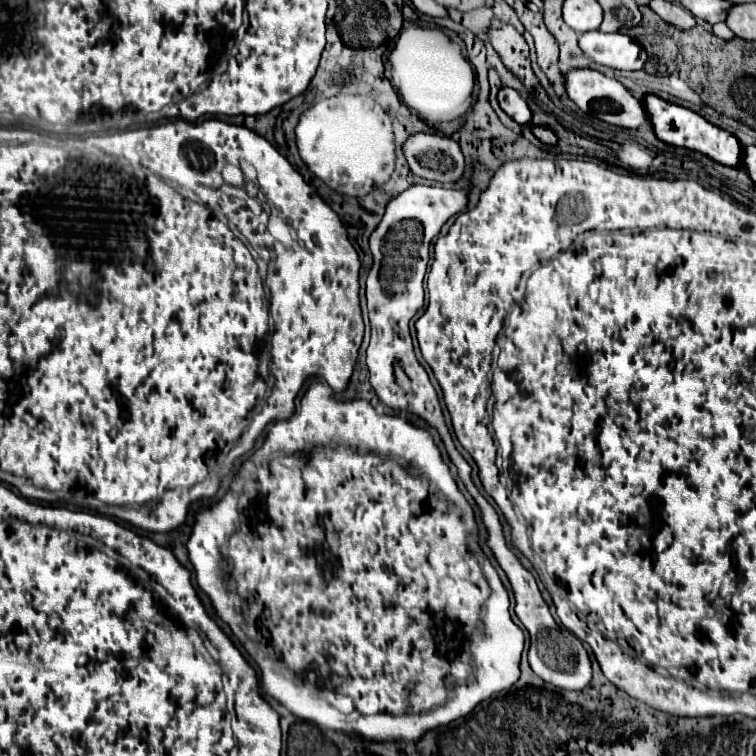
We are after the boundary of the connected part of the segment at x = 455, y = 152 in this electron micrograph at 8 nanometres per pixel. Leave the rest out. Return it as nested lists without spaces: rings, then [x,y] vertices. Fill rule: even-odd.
[[[414,133],[402,145],[410,171],[422,179],[454,183],[464,173],[464,157],[456,141],[438,133]]]

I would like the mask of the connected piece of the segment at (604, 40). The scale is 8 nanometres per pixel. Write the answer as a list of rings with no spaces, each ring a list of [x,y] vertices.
[[[588,31],[578,39],[578,45],[586,57],[598,65],[612,69],[642,69],[646,51],[630,35],[622,33],[600,33]]]

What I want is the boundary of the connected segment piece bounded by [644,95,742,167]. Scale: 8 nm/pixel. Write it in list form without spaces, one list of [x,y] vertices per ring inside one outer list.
[[[646,95],[644,103],[650,109],[652,129],[654,129],[656,137],[662,139],[664,143],[676,145],[676,147],[686,147],[686,149],[692,149],[692,151],[700,151],[700,153],[708,155],[710,159],[714,159],[714,161],[718,161],[722,165],[728,165],[728,167],[742,167],[742,145],[728,131],[708,123],[698,113],[694,113],[694,111],[690,111],[686,107],[668,103],[668,101],[664,101],[664,99],[656,97],[656,95]]]

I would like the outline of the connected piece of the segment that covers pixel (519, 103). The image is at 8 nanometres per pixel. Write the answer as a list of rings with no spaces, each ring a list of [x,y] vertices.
[[[502,87],[498,93],[498,103],[504,109],[506,115],[510,115],[518,125],[526,125],[530,123],[530,109],[526,105],[526,101],[520,97],[520,93],[516,89],[510,87]]]

